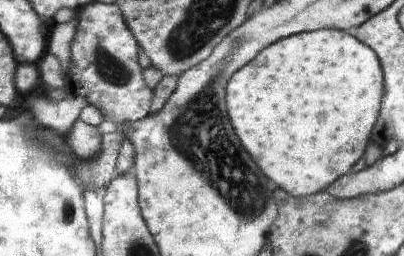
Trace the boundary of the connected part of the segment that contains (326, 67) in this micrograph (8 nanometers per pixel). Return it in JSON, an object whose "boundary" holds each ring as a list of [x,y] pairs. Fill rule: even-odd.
{"boundary":[[[318,29],[286,37],[262,49],[255,60],[234,73],[225,99],[230,117],[234,117],[232,125],[238,129],[238,138],[258,157],[258,165],[266,169],[266,177],[294,197],[307,197],[323,192],[348,174],[364,155],[382,97],[384,79],[377,54],[353,37],[353,32]]]}

